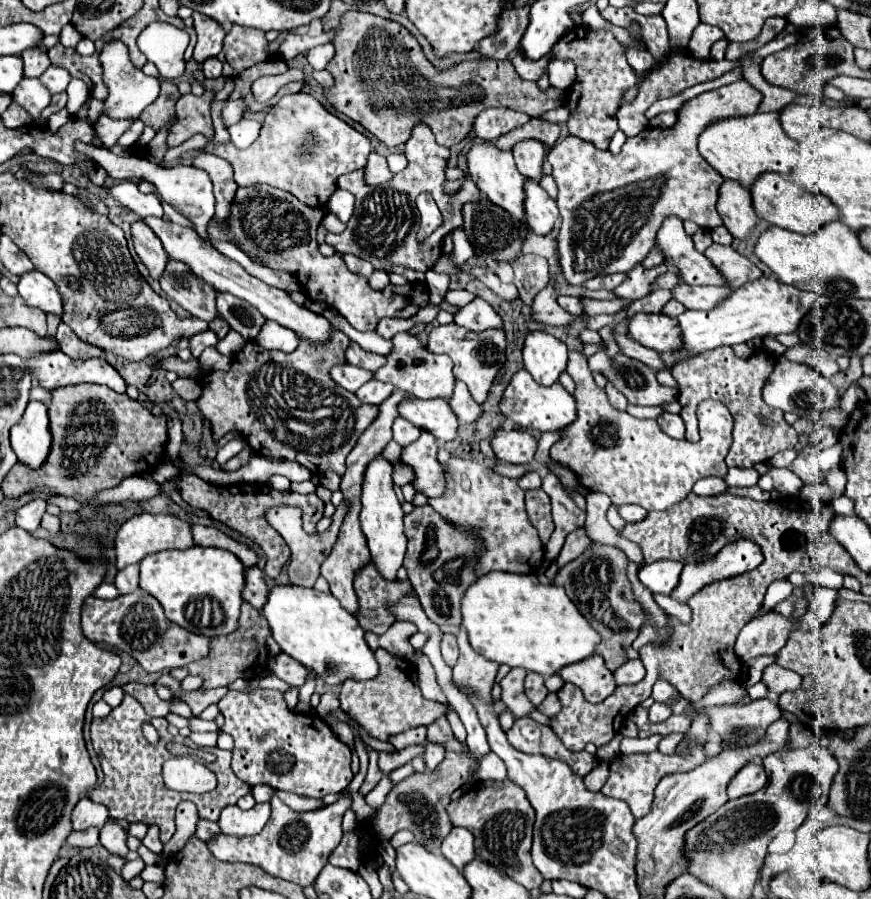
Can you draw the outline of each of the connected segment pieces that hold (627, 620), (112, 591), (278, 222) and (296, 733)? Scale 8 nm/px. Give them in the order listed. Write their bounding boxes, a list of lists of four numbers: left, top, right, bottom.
[[554,543,644,671],[94,583,120,599],[208,185,428,331],[218,689,352,797]]

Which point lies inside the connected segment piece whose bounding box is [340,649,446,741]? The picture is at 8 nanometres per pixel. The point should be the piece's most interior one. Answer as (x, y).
(392, 703)

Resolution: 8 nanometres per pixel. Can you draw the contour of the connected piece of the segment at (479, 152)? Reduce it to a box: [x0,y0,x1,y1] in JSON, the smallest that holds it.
[468,143,524,221]

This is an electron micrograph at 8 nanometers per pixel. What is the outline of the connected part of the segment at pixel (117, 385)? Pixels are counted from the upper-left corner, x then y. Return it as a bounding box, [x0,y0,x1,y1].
[28,351,126,393]

